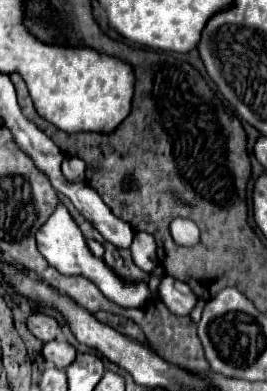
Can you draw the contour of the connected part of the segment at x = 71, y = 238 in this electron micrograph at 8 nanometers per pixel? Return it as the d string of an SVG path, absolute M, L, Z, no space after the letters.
M57 204L57 208L53 210L53 214L49 216L49 220L43 224L43 228L37 232L37 248L43 254L43 258L61 274L79 274L89 278L111 302L123 306L123 308L139 308L145 304L145 300L149 298L149 286L143 280L123 280L119 278L101 258L95 258L91 254L91 250L87 248L87 242L79 230L79 226L75 224L75 220L71 218L71 214L67 212L67 208L63 204Z

